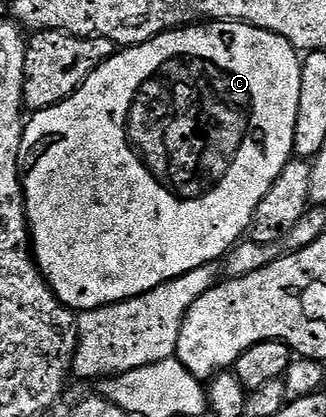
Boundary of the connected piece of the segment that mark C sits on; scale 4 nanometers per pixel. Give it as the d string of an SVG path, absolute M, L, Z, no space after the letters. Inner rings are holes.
M248 22L193 24L187 28L167 30L165 34L137 46L117 49L69 98L57 106L37 110L27 119L20 156L30 245L40 273L69 310L96 310L100 306L113 306L115 302L137 298L139 294L158 288L164 282L173 282L199 266L219 263L245 237L258 204L294 154L301 65L302 58L295 46L282 36Z

